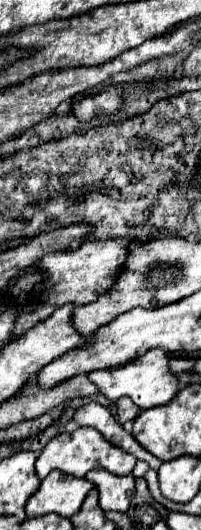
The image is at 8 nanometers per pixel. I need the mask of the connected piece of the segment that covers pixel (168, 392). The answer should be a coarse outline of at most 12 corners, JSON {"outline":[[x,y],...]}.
{"outline":[[159,348],[125,366],[95,370],[109,400],[129,396],[141,410],[179,392]]}

